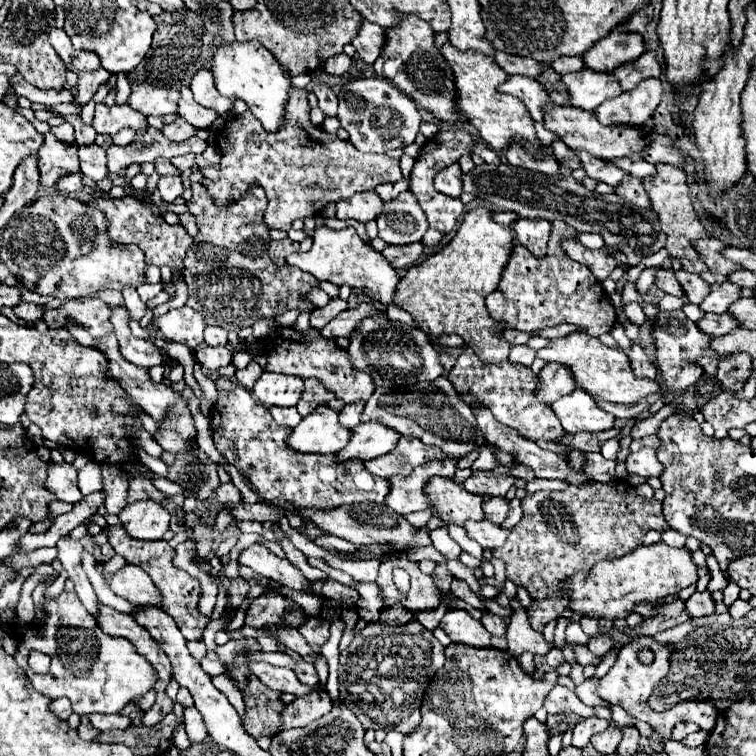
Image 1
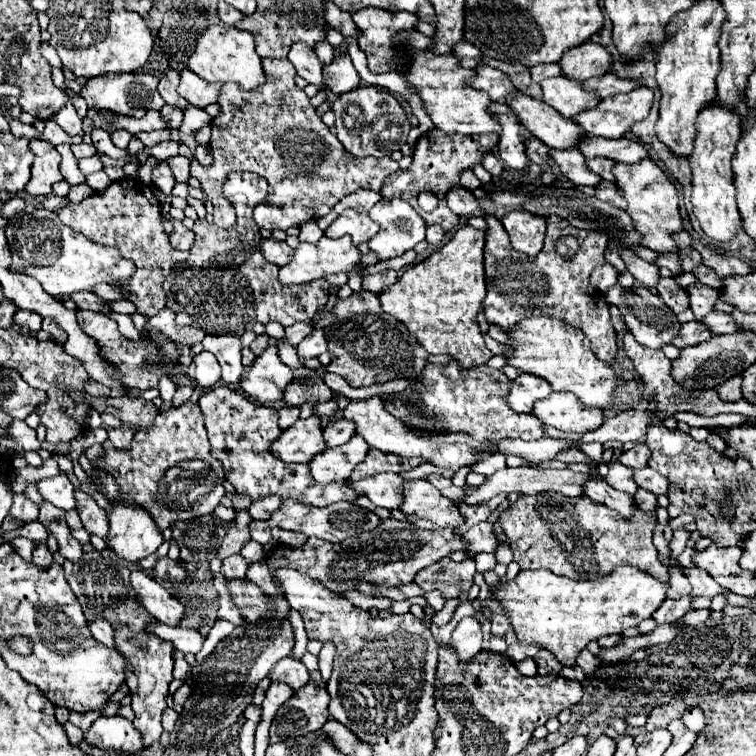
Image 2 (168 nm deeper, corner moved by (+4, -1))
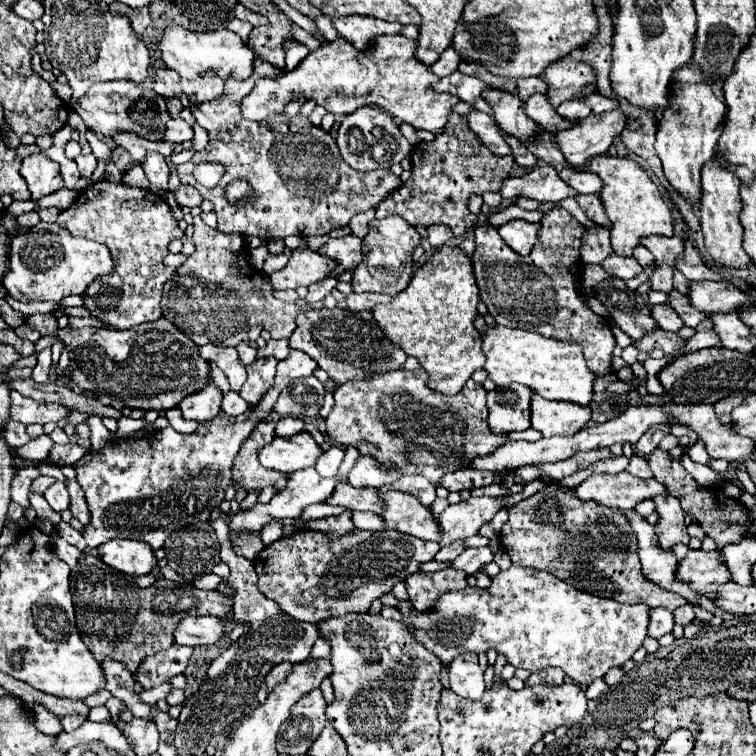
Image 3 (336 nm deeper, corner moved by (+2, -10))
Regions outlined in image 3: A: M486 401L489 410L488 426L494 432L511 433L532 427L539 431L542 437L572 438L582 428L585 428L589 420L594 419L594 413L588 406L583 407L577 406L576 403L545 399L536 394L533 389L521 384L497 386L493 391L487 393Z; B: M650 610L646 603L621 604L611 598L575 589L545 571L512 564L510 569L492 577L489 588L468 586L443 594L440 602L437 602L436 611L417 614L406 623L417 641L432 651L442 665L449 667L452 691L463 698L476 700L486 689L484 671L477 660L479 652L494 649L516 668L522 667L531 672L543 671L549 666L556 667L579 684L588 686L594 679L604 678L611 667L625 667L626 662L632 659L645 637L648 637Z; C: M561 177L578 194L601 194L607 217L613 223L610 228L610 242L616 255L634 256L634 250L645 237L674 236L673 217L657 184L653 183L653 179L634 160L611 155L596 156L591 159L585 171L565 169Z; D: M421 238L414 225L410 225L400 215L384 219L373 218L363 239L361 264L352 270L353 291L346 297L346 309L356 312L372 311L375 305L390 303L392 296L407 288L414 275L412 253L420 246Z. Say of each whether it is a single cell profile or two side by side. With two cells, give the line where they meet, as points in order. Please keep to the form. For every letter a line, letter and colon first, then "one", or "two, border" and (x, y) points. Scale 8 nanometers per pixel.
A: two, border (536, 394), (530, 399), (529, 403), (529, 421), (531, 426)
B: two, border (476, 654), (471, 651), (462, 652), (457, 654), (448, 665)
C: two, border (586, 169), (594, 172), (602, 181), (603, 185), (600, 192)
D: two, border (353, 291), (388, 293), (391, 296)

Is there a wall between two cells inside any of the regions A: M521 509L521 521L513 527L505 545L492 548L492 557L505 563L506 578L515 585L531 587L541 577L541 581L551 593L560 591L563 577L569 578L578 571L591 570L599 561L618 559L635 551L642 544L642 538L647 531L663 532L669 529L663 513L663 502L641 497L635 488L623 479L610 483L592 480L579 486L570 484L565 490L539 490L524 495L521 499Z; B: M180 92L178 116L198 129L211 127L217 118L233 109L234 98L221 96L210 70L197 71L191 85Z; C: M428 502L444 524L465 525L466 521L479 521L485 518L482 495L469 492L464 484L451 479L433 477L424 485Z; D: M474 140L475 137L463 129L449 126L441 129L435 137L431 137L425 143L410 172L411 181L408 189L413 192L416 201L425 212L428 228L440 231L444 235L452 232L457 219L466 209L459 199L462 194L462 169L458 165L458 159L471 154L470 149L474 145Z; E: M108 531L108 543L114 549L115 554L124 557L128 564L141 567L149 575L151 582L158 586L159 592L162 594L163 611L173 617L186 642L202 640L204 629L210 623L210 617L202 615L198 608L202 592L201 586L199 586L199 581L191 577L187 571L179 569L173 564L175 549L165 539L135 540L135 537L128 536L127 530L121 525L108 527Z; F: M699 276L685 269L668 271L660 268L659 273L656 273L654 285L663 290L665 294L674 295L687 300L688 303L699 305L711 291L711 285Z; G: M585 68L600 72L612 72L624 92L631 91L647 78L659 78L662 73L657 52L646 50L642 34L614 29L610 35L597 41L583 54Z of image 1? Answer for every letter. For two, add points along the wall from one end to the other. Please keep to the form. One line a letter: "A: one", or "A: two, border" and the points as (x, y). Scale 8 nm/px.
A: one
B: two, border (190, 86), (192, 97), (197, 102), (205, 107), (212, 108), (220, 115)
C: one
D: two, border (457, 162), (448, 163), (441, 168), (434, 175), (433, 186), (443, 194), (458, 198)
E: one
F: two, border (674, 271), (674, 277), (682, 287), (683, 295), (686, 299)
G: two, border (645, 50), (634, 60), (621, 64), (611, 71)

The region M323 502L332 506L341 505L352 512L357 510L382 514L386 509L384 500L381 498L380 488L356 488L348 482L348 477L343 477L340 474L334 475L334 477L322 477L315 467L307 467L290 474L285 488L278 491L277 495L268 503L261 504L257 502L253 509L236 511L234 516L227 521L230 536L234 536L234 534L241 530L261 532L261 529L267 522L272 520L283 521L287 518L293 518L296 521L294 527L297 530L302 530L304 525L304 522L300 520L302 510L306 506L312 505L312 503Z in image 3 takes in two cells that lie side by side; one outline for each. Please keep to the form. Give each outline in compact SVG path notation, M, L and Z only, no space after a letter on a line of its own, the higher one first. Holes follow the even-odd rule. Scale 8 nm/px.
M315 467L297 470L288 476L288 483L285 488L278 491L277 495L268 503L261 504L257 502L253 509L236 511L234 516L227 521L230 536L234 536L234 534L241 530L261 532L261 529L267 522L272 520L283 521L287 518L293 518L296 521L294 527L297 530L302 530L304 525L304 522L300 520L302 510L306 506L312 505L312 503L327 502L329 496L335 491L335 486L340 486L341 483L347 482L348 477L343 477L340 474L334 475L334 477L322 477Z
M349 482L335 486L335 491L329 496L326 503L332 506L341 505L352 512L357 510L382 514L386 509L384 500L381 498L380 488L356 488Z

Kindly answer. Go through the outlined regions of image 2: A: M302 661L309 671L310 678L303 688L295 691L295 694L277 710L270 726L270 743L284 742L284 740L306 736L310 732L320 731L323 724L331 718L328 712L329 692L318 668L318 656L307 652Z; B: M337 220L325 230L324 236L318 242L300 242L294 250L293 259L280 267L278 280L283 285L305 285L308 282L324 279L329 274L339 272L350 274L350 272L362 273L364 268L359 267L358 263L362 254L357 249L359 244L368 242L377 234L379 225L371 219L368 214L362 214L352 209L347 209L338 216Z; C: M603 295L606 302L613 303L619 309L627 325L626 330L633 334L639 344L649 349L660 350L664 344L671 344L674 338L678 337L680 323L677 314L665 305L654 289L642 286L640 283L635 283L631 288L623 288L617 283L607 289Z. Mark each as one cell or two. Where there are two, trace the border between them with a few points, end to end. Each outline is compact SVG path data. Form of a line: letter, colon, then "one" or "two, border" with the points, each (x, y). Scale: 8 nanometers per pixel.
A: one
B: two, border (324, 236), (338, 238), (346, 234), (356, 246)
C: one

